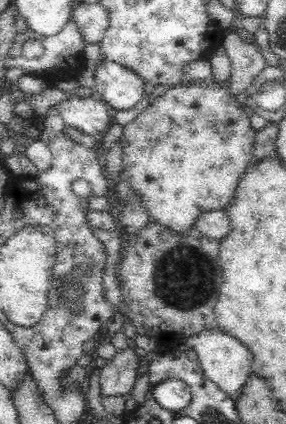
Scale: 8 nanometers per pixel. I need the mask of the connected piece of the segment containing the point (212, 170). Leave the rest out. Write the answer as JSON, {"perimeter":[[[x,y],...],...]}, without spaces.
{"perimeter":[[[183,81],[165,92],[124,126],[120,140],[124,176],[113,179],[113,188],[121,206],[131,191],[138,191],[153,222],[174,233],[185,234],[201,213],[223,210],[231,203],[239,177],[255,159],[253,148],[257,131],[249,122],[251,112],[247,108],[241,109],[237,96],[231,94],[230,81],[212,81],[203,87]]]}

